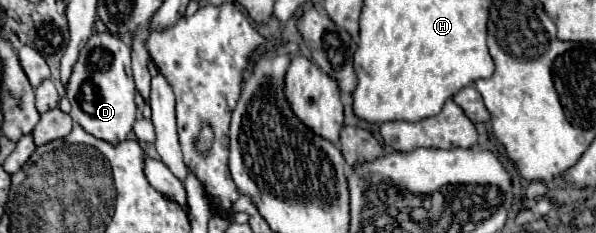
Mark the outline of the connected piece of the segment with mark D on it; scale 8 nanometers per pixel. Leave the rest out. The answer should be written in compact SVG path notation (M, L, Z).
M109 31L93 33L81 51L79 61L73 67L73 75L67 85L67 99L71 101L71 117L87 133L109 143L127 139L137 107L135 107L135 83L131 73L131 49L121 41L121 37Z

